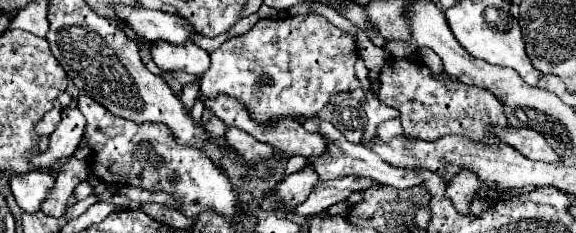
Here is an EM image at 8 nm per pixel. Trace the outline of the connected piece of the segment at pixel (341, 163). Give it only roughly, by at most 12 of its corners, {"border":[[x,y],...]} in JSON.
{"border":[[331,123],[317,165],[321,181],[347,175],[371,177],[381,185],[421,185],[413,171],[381,161],[363,145],[349,143]]}

